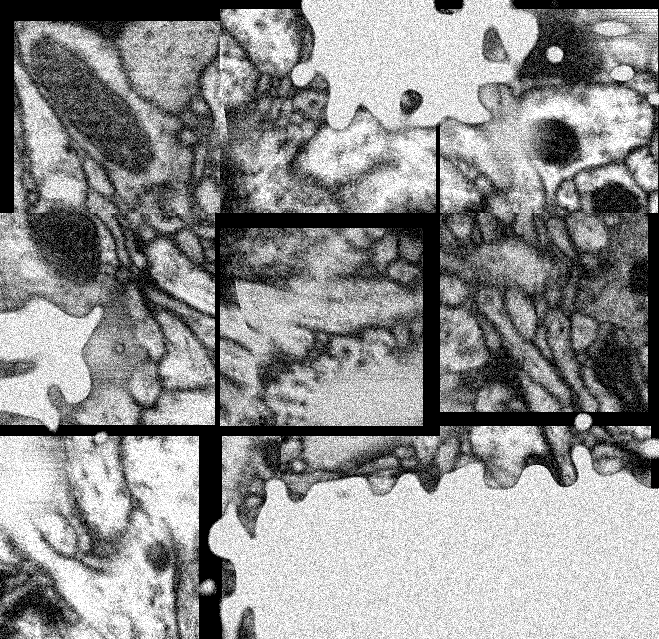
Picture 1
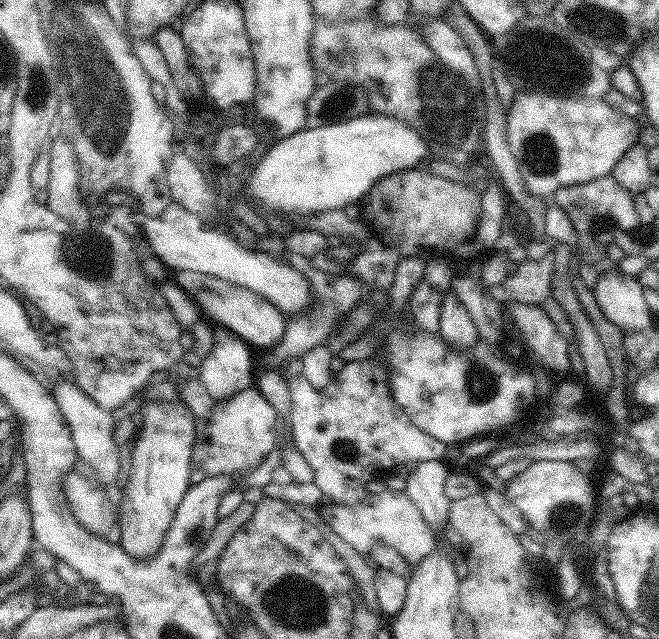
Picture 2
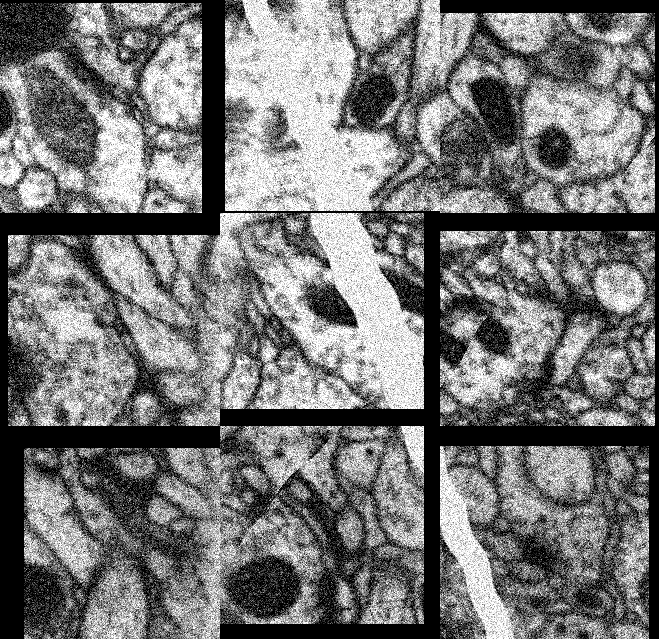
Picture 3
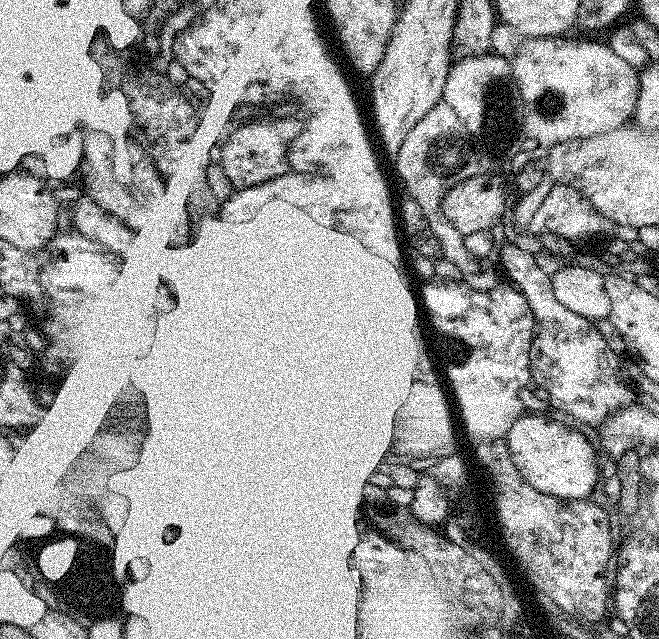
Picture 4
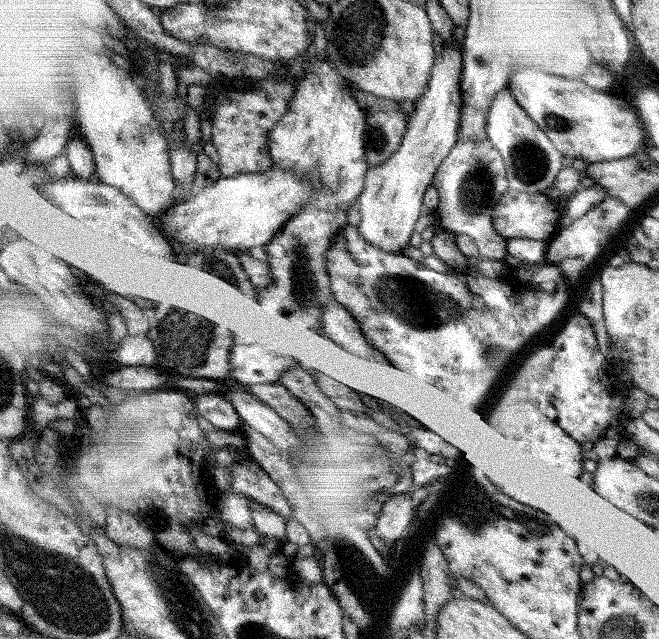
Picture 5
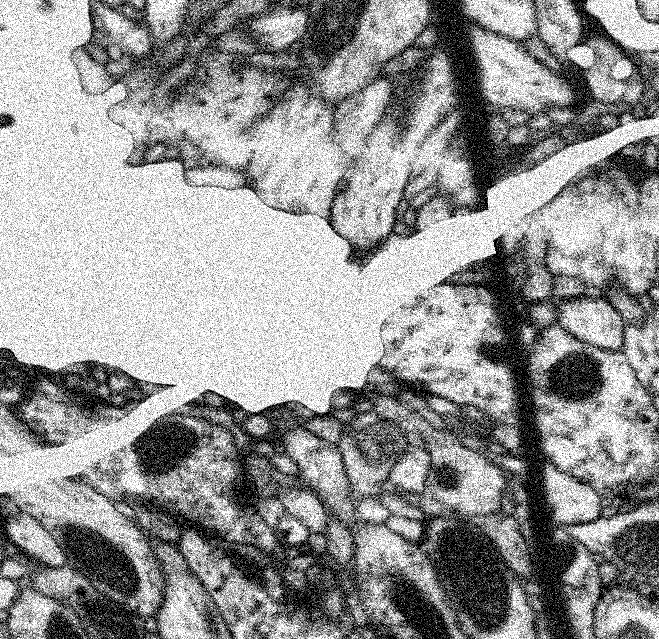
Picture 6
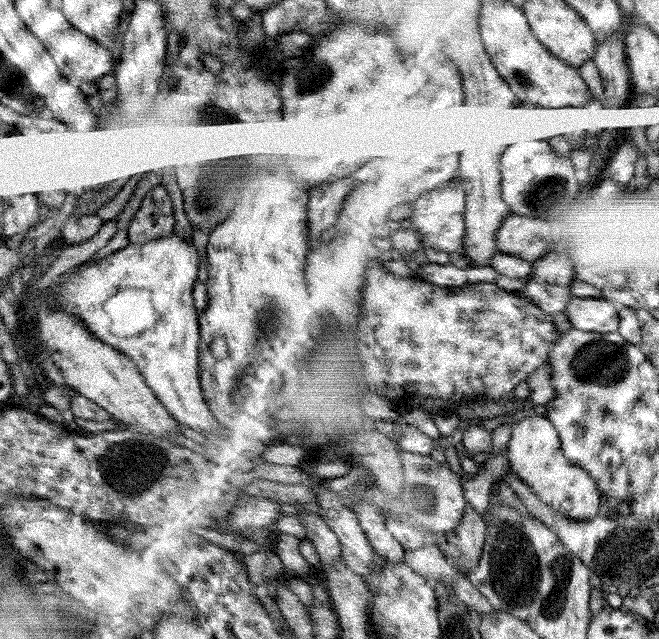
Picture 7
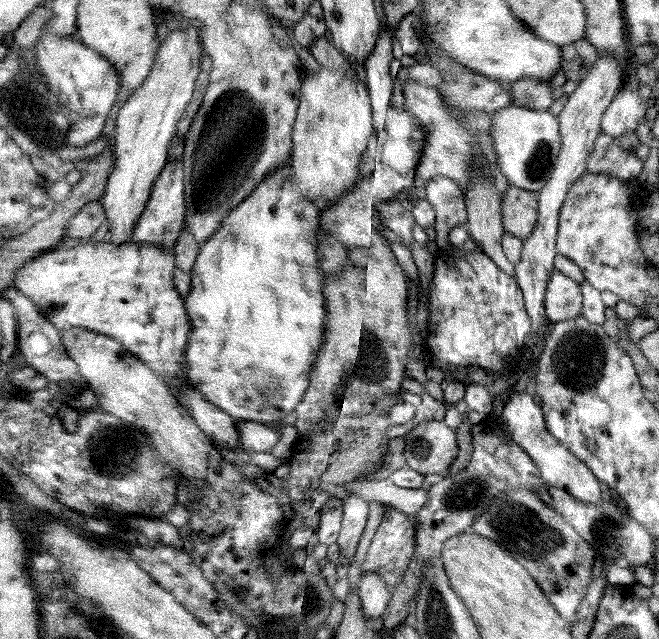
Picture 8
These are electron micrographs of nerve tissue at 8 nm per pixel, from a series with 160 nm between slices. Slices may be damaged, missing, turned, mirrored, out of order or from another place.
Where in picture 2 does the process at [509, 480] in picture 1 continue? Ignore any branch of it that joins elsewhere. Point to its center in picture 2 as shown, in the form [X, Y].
[511, 515]

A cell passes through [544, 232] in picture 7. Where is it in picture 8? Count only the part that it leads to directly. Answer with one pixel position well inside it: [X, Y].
[519, 213]

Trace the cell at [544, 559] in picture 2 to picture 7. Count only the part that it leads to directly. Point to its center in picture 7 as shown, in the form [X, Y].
[532, 450]

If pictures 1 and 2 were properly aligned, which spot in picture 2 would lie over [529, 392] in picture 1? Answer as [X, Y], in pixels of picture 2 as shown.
[571, 443]

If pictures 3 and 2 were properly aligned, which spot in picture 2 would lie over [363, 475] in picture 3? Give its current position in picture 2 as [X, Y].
[400, 518]

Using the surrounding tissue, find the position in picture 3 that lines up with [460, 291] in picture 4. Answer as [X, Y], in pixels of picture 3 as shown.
[474, 307]

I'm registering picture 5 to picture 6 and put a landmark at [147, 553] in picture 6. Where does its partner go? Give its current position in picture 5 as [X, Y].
[120, 580]

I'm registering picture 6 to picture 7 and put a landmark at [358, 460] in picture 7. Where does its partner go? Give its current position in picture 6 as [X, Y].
[371, 436]

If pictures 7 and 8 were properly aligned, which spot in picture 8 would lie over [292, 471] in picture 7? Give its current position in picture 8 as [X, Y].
[293, 471]

